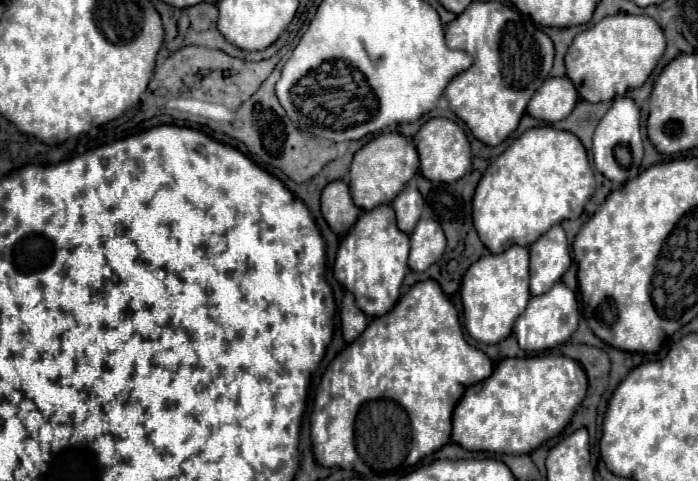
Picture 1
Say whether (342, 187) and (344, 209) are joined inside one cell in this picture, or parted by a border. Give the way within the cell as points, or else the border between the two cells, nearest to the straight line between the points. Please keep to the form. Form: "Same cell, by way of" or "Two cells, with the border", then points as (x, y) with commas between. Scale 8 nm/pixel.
Same cell, by way of (343, 198)

